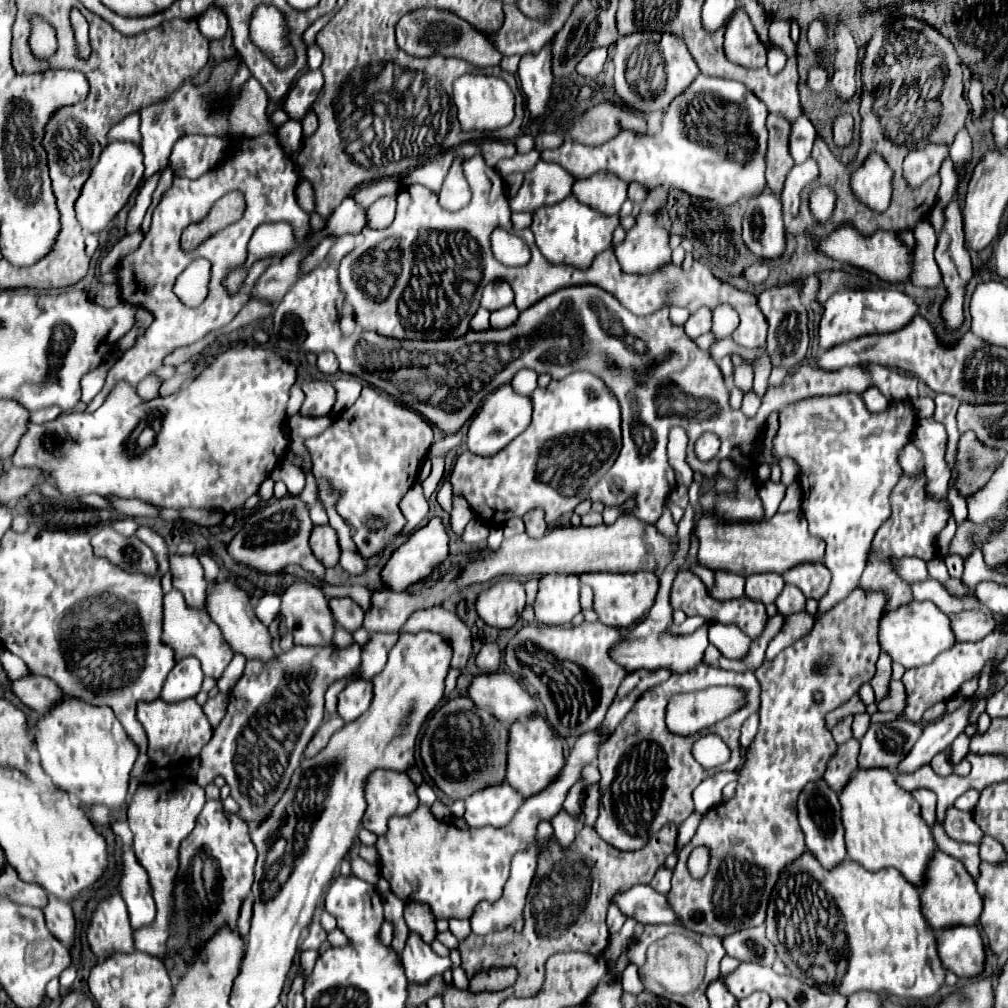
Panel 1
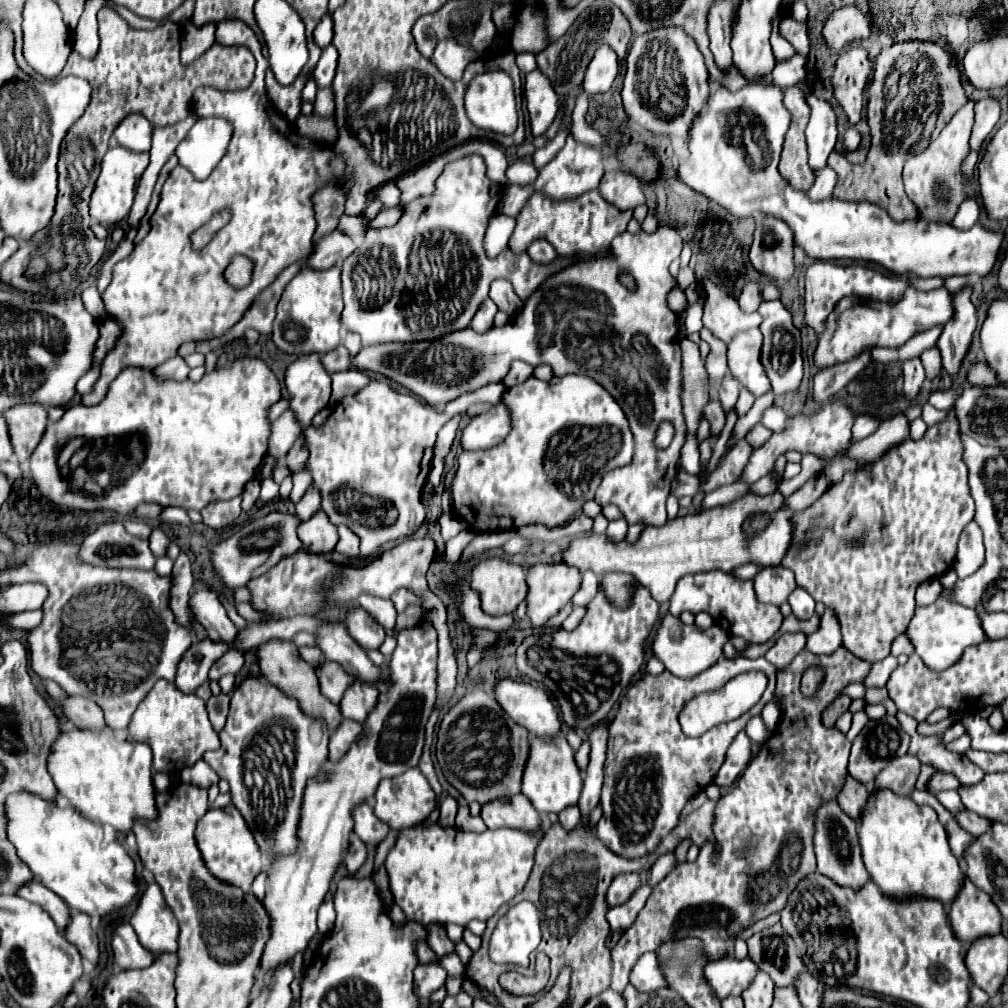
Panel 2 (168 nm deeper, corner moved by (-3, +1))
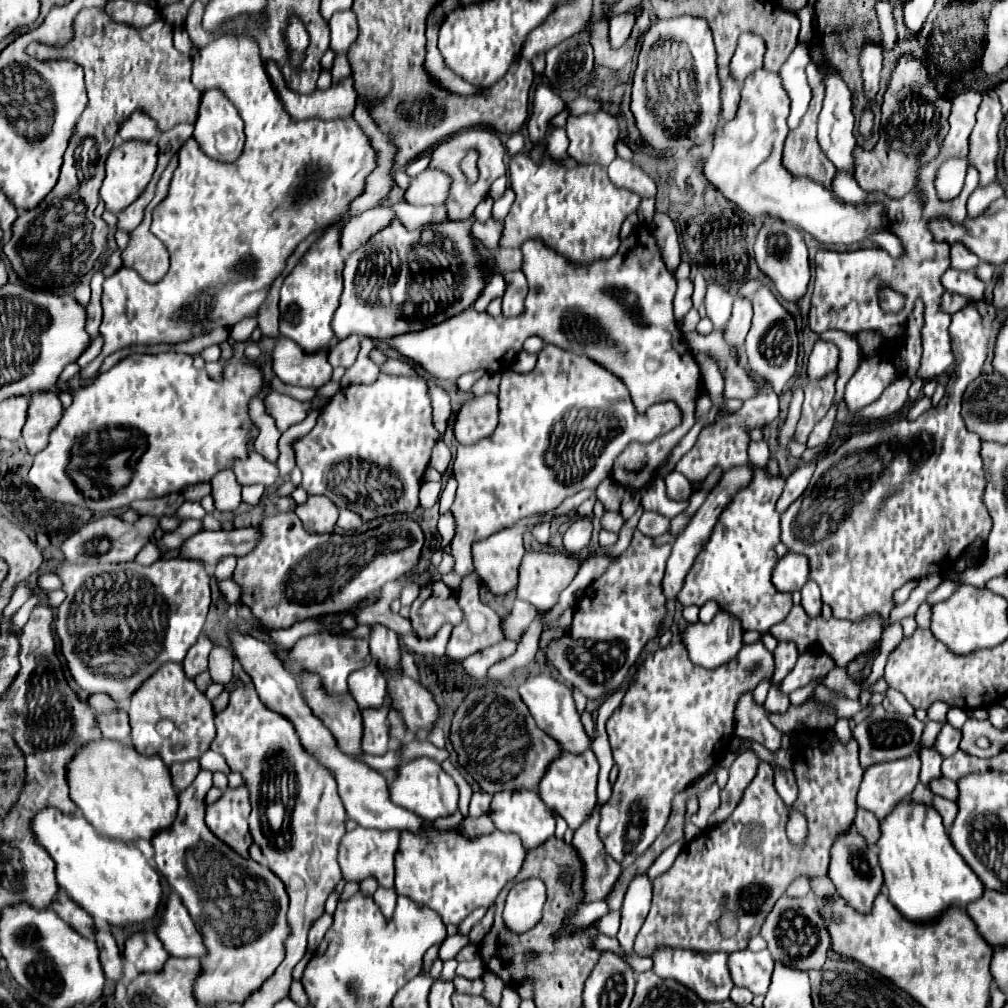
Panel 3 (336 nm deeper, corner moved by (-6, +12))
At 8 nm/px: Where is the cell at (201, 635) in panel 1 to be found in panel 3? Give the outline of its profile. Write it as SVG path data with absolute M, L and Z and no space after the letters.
M213 648L209 654L209 674L215 684L227 684L233 676L233 656L225 648Z

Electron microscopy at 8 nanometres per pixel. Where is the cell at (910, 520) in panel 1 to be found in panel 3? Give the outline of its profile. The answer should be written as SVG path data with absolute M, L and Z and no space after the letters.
M965 306L955 312L949 334L955 352L955 368L945 398L915 422L897 420L857 432L835 452L821 456L807 490L781 516L781 542L787 544L791 552L809 556L811 578L819 584L823 602L831 606L835 618L861 620L865 614L879 612L883 620L887 620L897 588L915 576L947 572L973 540L981 538L985 542L991 532L991 516L983 504L987 480L979 454L981 440L973 432L967 432L959 414L961 396L967 384L981 374L987 358L987 336L977 308Z

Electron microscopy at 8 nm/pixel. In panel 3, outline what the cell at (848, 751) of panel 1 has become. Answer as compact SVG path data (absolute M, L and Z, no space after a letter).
M857 810L855 828L857 828L857 832L867 840L867 844L871 844L871 848L875 848L875 844L877 844L879 836L881 836L879 820L875 820L875 816L871 816L871 812Z

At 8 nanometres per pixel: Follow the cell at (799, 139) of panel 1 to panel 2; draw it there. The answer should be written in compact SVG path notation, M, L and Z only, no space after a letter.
M808 95L806 101L810 105L810 121L806 127L806 145L810 155L808 163L816 169L826 165L826 159L836 145L836 115L826 101L816 99L814 95Z

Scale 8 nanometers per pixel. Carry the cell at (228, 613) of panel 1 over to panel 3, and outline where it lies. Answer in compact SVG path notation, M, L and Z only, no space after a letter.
M311 674L301 676L299 684L303 690L303 698L307 700L315 716L319 716L327 724L331 734L337 738L339 748L347 756L363 756L363 718L357 702L351 696L347 696L347 700L331 700L327 692L321 692L319 678Z

